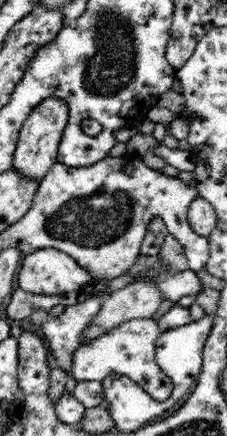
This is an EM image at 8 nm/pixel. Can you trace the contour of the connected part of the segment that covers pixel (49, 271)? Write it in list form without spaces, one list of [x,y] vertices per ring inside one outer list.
[[[42,248],[34,251],[33,254],[27,254],[22,264],[22,270],[18,272],[19,288],[32,294],[44,296],[83,291],[84,287],[96,282],[93,278],[88,271],[84,271],[84,268],[76,263],[76,260],[56,248]]]

